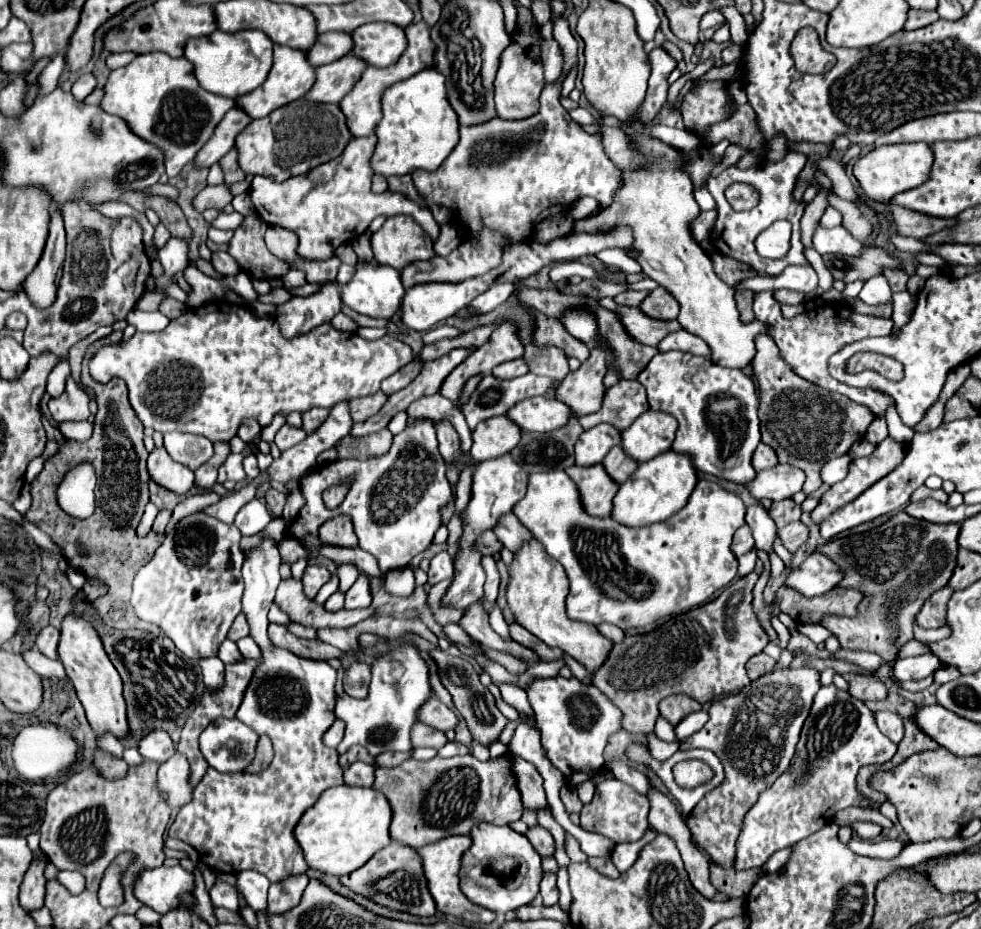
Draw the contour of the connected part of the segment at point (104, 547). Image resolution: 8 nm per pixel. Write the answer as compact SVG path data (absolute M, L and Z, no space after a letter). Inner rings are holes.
M113 331L111 337L95 341L87 349L87 357L83 361L83 373L81 379L87 383L95 395L97 395L97 405L99 411L95 415L95 431L89 441L77 443L77 441L65 441L61 451L51 457L44 464L43 471L35 481L33 481L33 505L25 517L35 523L39 529L51 535L51 539L65 551L67 561L73 567L81 567L85 575L89 577L99 577L109 583L109 593L97 601L93 601L93 607L99 611L103 621L109 627L115 629L145 629L151 633L159 633L157 625L141 621L133 613L133 605L129 603L131 597L131 583L135 573L151 561L157 545L161 545L163 537L157 533L149 533L145 539L135 537L135 527L145 511L145 505L149 501L149 473L147 473L147 451L143 447L143 425L137 419L135 411L129 405L127 399L127 385L121 379L111 379L109 383L99 383L91 377L89 373L89 361L91 357L105 345L109 343L119 343L121 333ZM81 463L91 463L97 471L97 509L93 517L89 519L75 519L69 513L65 513L55 495L55 479L63 479L69 469L81 465ZM75 541L81 541L89 549L89 557L79 557L75 551Z

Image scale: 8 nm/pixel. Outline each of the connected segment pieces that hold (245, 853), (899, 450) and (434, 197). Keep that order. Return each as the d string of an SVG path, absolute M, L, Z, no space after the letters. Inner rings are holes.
M263 541L259 547L251 549L247 561L243 563L243 581L245 581L245 593L243 593L243 609L241 613L247 617L249 623L249 635L261 649L261 663L255 667L255 673L251 677L251 683L245 691L243 703L237 711L237 719L241 719L245 725L253 727L255 733L267 735L271 741L287 741L287 759L283 753L283 747L275 749L273 763L261 771L259 775L249 773L217 773L215 769L209 769L201 783L193 791L193 799L181 807L177 813L173 825L169 827L169 837L177 837L185 843L189 843L193 849L199 851L201 861L221 873L239 873L245 869L255 869L263 873L271 883L285 881L287 877L295 877L305 873L309 867L305 865L305 859L301 857L301 849L297 849L297 841L293 839L293 827L309 809L319 795L335 785L343 785L343 771L337 763L339 753L335 749L329 749L323 745L321 737L323 733L333 725L333 705L335 705L335 669L325 661L313 661L297 657L291 651L275 647L267 637L267 611L273 603L277 585L281 581L279 577L279 551L275 541Z
M885 439L885 441L881 441L881 443L877 445L877 449L875 449L873 457L865 457L865 459L851 461L847 477L845 477L841 483L837 483L837 485L829 487L829 491L825 491L825 493L821 495L819 505L811 511L811 519L813 519L817 525L821 525L821 523L823 523L829 515L833 515L837 509L845 507L847 503L855 501L855 499L857 499L857 497L859 497L865 489L869 489L875 481L879 481L879 479L881 479L881 477L885 477L889 471L893 471L893 469L895 469L895 467L903 461L905 453L907 453L907 449L905 449L905 445L903 445L903 443L895 443L893 439Z
M553 15L553 37L563 51L563 73L557 81L545 83L541 91L541 109L535 117L525 121L505 121L494 117L489 125L461 127L461 141L453 153L435 171L417 171L413 181L417 191L425 197L427 205L439 203L455 213L467 235L475 235L479 245L463 241L451 255L433 257L433 261L417 261L401 271L401 283L405 289L431 283L451 281L461 283L471 277L485 275L489 269L501 263L503 247L511 241L527 241L533 227L549 215L565 211L575 199L593 197L603 209L613 203L615 193L621 189L621 171L613 165L603 149L603 137L599 133L589 135L581 125L571 121L567 109L561 105L561 89L569 71L577 65L577 41L573 39L563 15ZM481 141L519 141L515 151L507 153L503 161L487 165L479 153ZM481 163L481 166L477 166ZM433 173L433 177L431 177Z

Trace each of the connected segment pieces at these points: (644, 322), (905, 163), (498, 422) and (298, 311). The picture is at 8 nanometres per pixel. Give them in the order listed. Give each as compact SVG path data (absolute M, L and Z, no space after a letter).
M603 297L599 299L599 305L603 309L609 309L613 313L619 315L627 335L631 339L635 339L641 345L651 345L657 347L661 337L665 337L671 331L681 329L681 325L677 321L657 321L651 317L645 317L645 313L639 307L627 307L627 305L617 305L611 297Z
M901 143L875 147L867 155L861 155L853 165L853 177L859 181L861 193L877 203L889 203L889 199L901 191L913 189L927 181L933 153L927 143Z
M493 417L481 421L473 429L473 445L469 453L477 463L481 463L509 453L519 443L519 439L521 429L513 425L513 421L507 417Z
M329 281L323 283L319 293L313 293L305 299L291 297L287 303L277 305L275 319L285 337L295 337L297 333L307 333L317 325L329 323L337 313L341 313L339 285Z

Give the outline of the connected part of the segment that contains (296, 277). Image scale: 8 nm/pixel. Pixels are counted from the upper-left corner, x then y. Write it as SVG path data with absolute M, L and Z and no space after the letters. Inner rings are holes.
M293 269L293 271L289 271L285 277L281 277L283 279L283 285L285 287L299 287L299 285L305 285L305 275L299 271L299 269Z

